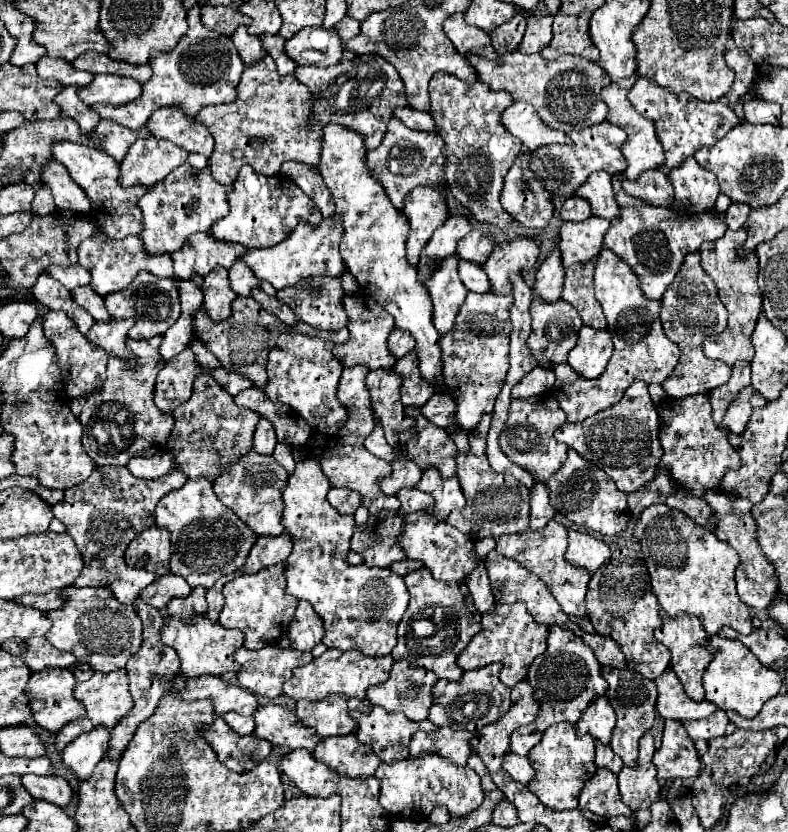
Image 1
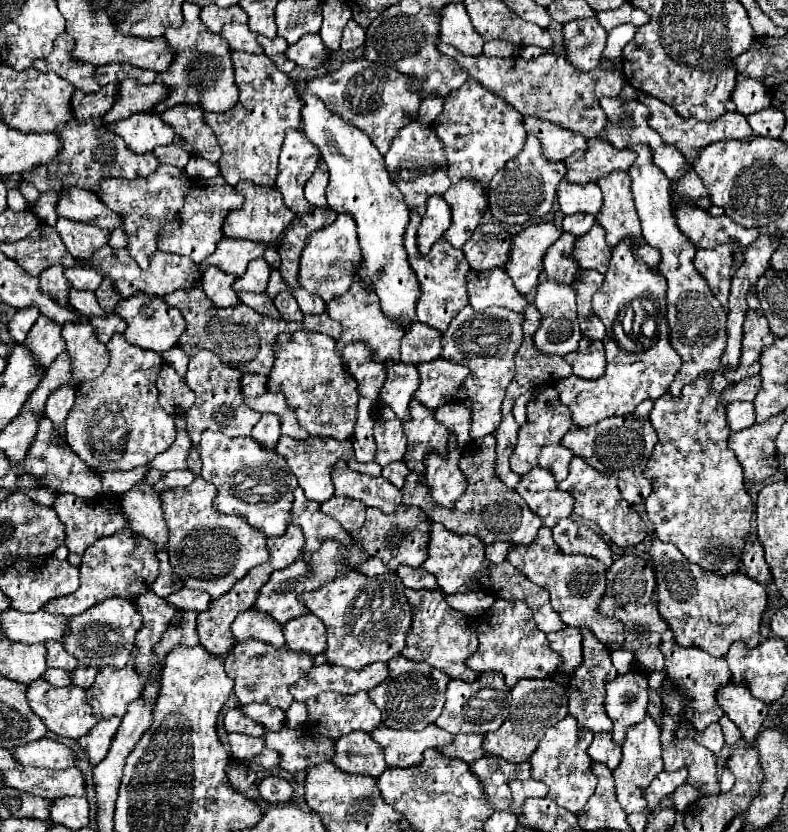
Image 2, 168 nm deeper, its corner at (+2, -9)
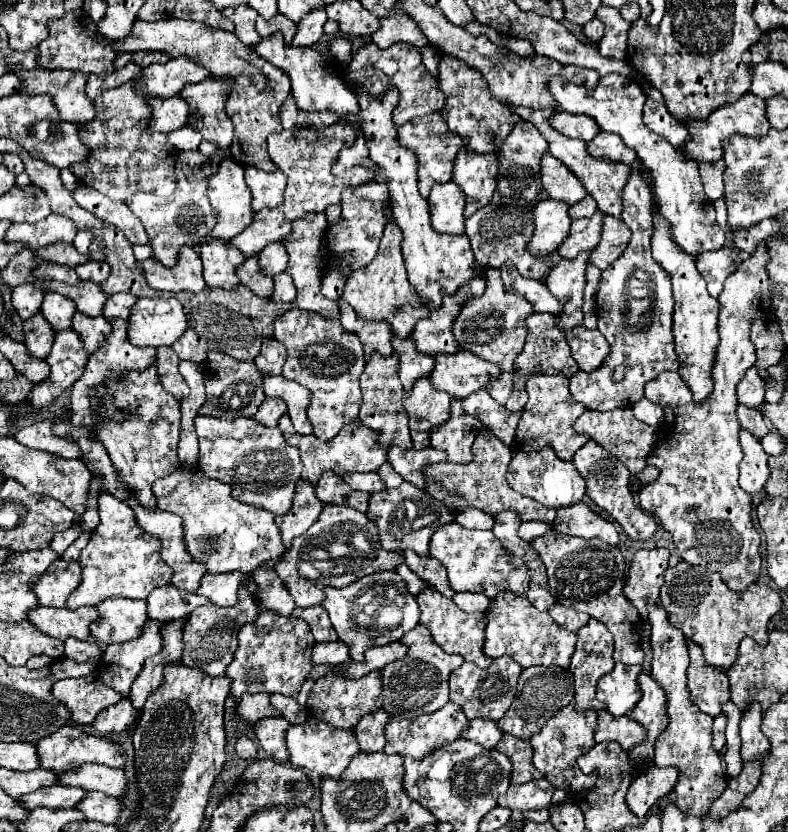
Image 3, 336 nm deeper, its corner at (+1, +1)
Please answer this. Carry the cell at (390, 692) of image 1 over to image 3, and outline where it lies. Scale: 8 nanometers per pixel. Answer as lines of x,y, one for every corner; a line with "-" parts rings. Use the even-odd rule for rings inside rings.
421,623
413,631
405,633
405,637
401,637
401,643
409,647
407,655
381,669
383,711
389,713
389,717
413,719
441,709
449,701
447,677
463,663
463,659
459,655
449,655
441,647
437,647
435,641
431,641
429,631
425,631
425,625

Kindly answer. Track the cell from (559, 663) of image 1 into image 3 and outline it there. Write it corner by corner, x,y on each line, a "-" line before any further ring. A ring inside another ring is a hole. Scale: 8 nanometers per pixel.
553,605
553,609
549,609
549,615
551,619
565,631
571,631
571,633
577,633
587,621
589,621
589,615
587,613
575,613
573,609
567,609
563,605

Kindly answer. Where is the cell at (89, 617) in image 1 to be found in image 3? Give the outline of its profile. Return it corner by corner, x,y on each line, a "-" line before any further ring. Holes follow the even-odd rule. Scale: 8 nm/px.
109,597
95,605
95,609
99,613
99,619
89,625
89,631
95,643
101,647
137,639
147,621
145,601

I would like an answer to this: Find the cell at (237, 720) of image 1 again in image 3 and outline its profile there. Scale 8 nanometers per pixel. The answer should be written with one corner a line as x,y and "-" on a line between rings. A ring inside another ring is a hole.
257,693
257,695
243,695
241,701
237,703
237,717
241,721
247,721
253,725
253,721
261,717
277,717
277,709
269,705
269,693

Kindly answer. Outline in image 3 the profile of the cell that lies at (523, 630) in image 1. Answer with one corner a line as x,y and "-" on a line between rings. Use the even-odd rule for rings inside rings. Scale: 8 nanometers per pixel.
513,591
497,593
487,609
487,637
483,645
485,657
501,657
509,655
513,661
517,661
523,669
533,665
557,665
557,667
569,667
577,635
565,633
565,629
557,629
553,625
553,619
549,613
541,613
533,609
525,593
517,595

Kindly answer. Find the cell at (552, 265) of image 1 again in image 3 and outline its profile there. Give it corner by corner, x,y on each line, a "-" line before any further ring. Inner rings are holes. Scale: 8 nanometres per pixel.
595,213
591,219
577,219
571,223
569,237
557,247
561,259
575,259
583,251
591,251
601,235
603,213

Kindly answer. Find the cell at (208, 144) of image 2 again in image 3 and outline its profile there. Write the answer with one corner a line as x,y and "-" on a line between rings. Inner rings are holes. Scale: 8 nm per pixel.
205,79
197,85
189,85
181,91
189,105
189,125
193,125
203,139
215,143
219,149
227,149
233,139
233,123
225,113
225,99
231,81

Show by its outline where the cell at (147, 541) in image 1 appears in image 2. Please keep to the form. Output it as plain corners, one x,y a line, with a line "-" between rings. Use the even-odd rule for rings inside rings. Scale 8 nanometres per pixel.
148,467
146,477
136,487
128,489
120,497
120,507
130,519
132,531
148,537
156,547
164,547
168,541
168,527
164,523
164,511
160,503
160,493
154,491
154,483
166,473

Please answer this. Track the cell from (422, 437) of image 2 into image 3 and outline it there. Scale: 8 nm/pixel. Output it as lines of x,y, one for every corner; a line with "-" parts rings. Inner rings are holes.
419,379
411,393
403,395
403,407
409,413
409,427
411,427
411,439
413,439
413,447
415,449
425,449
429,447
429,431
437,425
443,425
449,419
449,405
451,405
451,397
447,393
437,393
431,385
429,379

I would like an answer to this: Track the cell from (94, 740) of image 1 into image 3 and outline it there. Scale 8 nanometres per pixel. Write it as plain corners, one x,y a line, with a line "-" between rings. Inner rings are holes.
121,699
117,705
103,709
95,721
91,723
91,729
95,733
111,735
111,733
121,733
125,731
133,721
137,719
137,711
133,709
129,699

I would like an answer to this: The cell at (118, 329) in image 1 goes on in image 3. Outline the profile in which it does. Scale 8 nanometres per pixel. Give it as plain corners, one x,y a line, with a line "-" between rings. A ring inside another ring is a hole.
117,293
117,295
109,297
103,307
103,317
105,319
115,319
115,317
127,319
129,309
133,307
133,301
137,301
137,297
129,295
129,293

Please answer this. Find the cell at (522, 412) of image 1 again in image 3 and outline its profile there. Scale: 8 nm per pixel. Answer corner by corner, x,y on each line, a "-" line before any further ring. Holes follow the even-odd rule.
537,375
527,381
529,401
523,407
523,415
519,419
515,431
515,445
525,453
535,453
543,447
551,447
559,459
571,461
575,451
589,441
589,437
573,431
573,421
585,411
585,407
573,401
569,393
569,379
565,375

